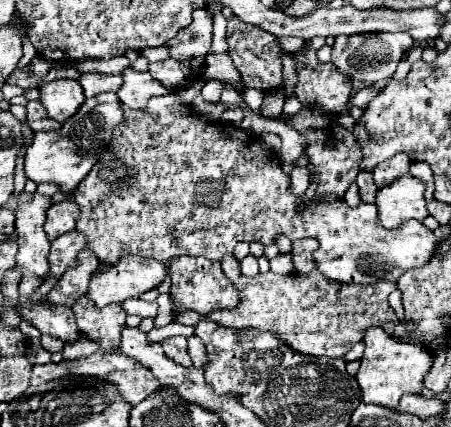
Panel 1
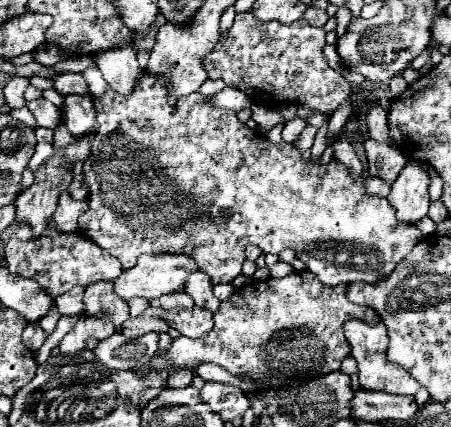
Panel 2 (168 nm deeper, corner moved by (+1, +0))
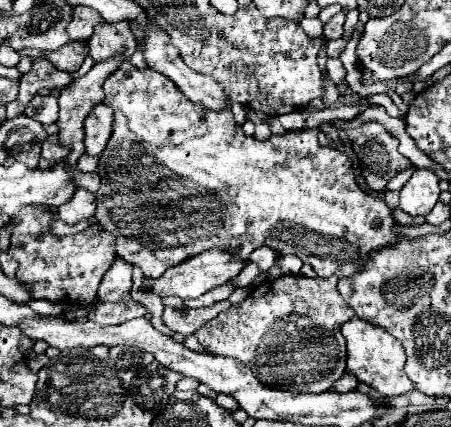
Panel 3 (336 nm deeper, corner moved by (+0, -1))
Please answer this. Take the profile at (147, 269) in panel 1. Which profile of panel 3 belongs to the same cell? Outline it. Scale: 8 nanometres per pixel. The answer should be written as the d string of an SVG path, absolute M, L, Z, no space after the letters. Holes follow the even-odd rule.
M209 248L197 256L191 256L187 260L183 260L177 266L171 266L163 272L161 278L153 280L153 278L145 278L143 280L143 288L147 292L153 292L157 296L179 296L183 300L187 298L199 298L201 294L205 294L211 288L217 288L229 280L233 280L241 270L243 270L243 262L235 260L233 256L229 256L229 252L221 250L221 248Z

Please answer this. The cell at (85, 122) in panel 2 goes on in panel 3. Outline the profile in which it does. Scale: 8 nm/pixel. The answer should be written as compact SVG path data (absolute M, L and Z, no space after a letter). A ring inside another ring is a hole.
M97 104L93 112L83 122L85 132L85 148L89 156L99 156L111 136L111 122L113 122L113 110L107 104Z

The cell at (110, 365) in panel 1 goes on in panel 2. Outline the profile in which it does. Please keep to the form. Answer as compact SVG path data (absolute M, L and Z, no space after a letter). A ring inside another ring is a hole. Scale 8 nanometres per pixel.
M310 271L302 273L292 273L284 279L266 279L258 281L256 285L244 285L232 293L232 297L224 303L220 303L218 311L213 314L214 329L202 337L202 339L188 339L188 337L178 337L172 339L168 348L168 353L164 357L154 357L154 361L146 363L142 369L136 373L144 373L150 367L156 369L194 369L200 363L216 363L230 371L232 375L246 375L256 381L264 381L266 385L272 385L270 379L314 379L332 371L338 371L342 361L348 357L350 347L344 337L344 323L348 319L362 319L366 323L376 323L380 317L376 315L374 309L356 305L346 299L346 287L344 285L324 285L312 275Z

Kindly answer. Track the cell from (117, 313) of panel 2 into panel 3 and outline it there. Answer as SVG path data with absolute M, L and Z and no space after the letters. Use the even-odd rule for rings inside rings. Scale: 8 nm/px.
M115 260L113 268L103 276L97 292L97 300L101 302L129 302L131 298L131 266L123 260Z

